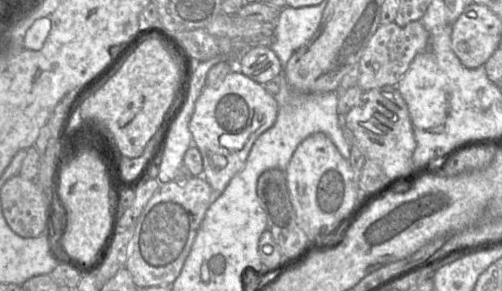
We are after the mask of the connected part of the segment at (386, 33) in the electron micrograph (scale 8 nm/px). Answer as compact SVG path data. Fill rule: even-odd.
M420 21L410 22L404 27L398 26L395 22L380 25L369 40L358 62L359 78L357 85L359 88L365 92L383 86L396 87L414 57L427 49L428 39L429 33Z

